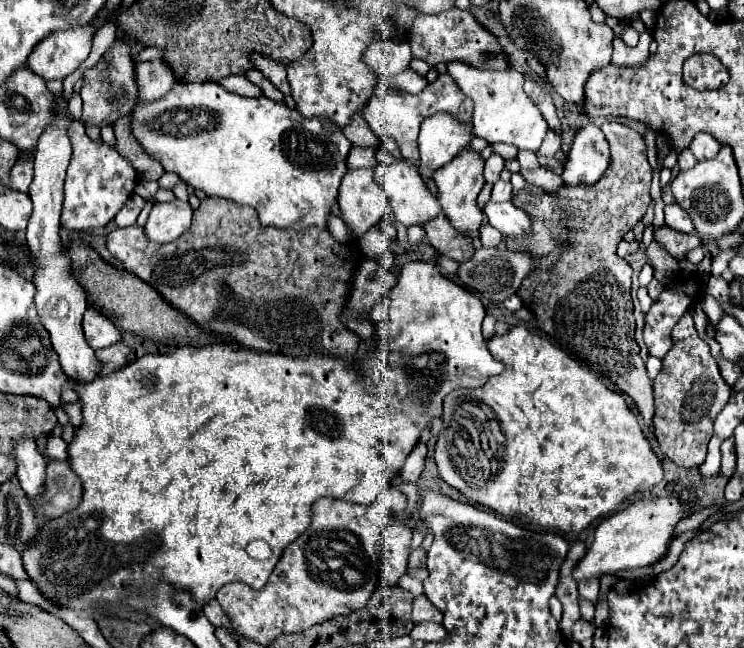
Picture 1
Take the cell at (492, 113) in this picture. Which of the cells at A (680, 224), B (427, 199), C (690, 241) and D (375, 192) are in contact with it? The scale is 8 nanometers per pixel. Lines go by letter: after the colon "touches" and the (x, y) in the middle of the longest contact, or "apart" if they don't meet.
A: apart
B: apart
C: apart
D: apart

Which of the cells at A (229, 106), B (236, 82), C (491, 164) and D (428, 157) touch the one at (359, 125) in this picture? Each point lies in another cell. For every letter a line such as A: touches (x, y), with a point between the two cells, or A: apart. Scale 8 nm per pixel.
A: touches (347, 138)
B: apart
C: apart
D: apart

